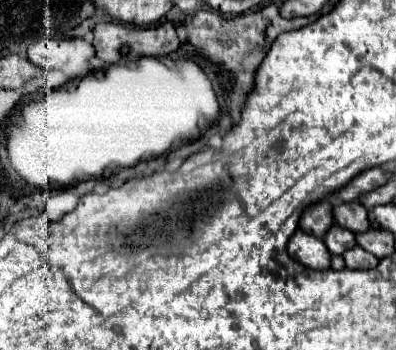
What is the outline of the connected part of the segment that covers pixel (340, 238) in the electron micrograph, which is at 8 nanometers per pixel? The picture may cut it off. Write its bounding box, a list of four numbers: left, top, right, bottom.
[323,225,355,255]

